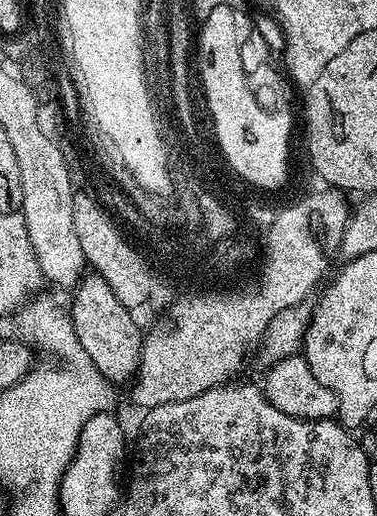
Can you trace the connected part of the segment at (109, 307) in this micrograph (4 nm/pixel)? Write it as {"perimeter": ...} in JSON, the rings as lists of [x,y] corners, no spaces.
{"perimeter":[[[95,273],[85,274],[76,284],[74,294],[76,296],[72,299],[70,314],[74,333],[78,333],[78,341],[82,341],[82,349],[86,349],[90,361],[94,361],[109,383],[127,384],[136,374],[144,348],[144,335],[132,316],[135,314],[126,305],[122,305],[118,297],[114,297],[114,289],[110,289],[104,278]]]}

